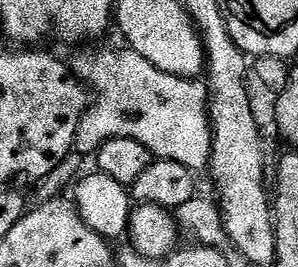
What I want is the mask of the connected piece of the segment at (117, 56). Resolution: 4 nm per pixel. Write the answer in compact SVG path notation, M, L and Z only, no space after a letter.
M106 50L88 54L76 52L69 57L69 69L80 81L88 81L90 97L87 109L84 110L75 136L73 151L78 155L91 157L100 149L103 142L110 138L126 138L138 140L148 149L149 154L157 159L165 158L182 164L193 172L207 171L212 156L212 131L210 110L206 98L196 94L193 79L179 78L170 72L162 72L154 68L148 60L136 50Z

